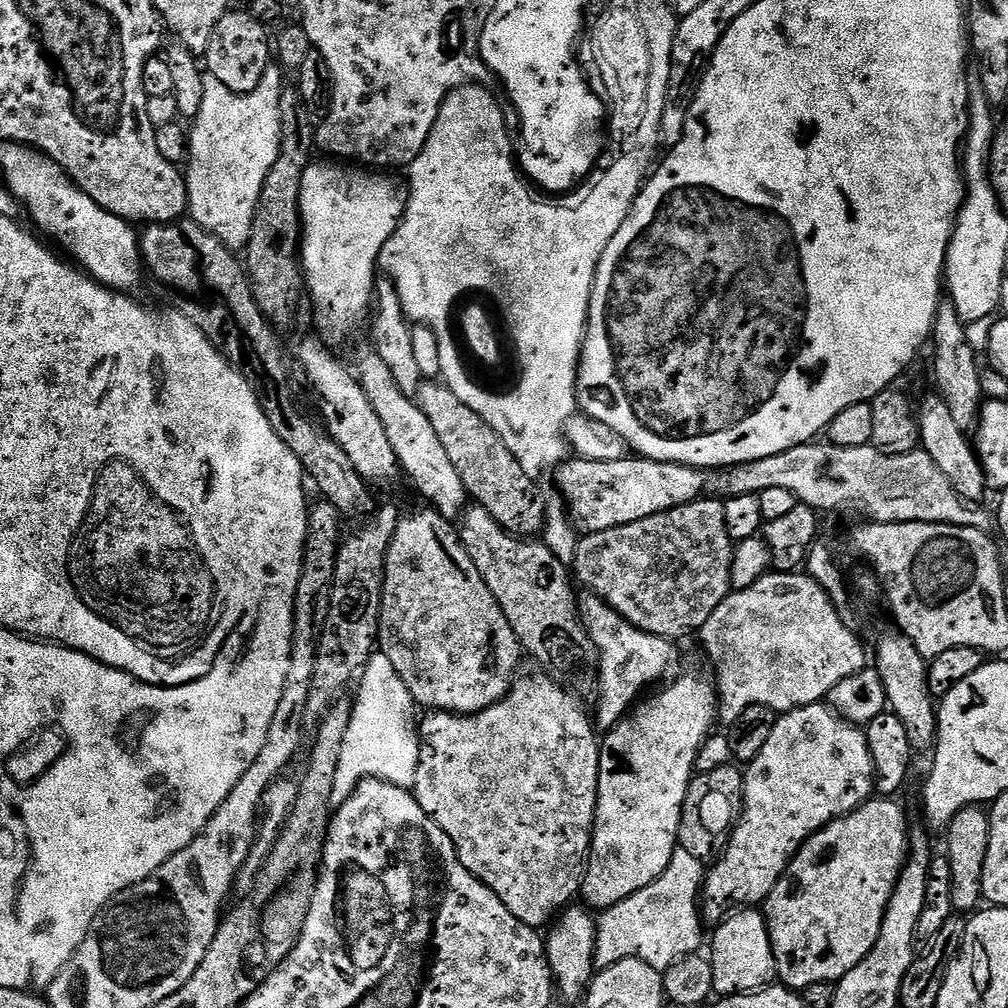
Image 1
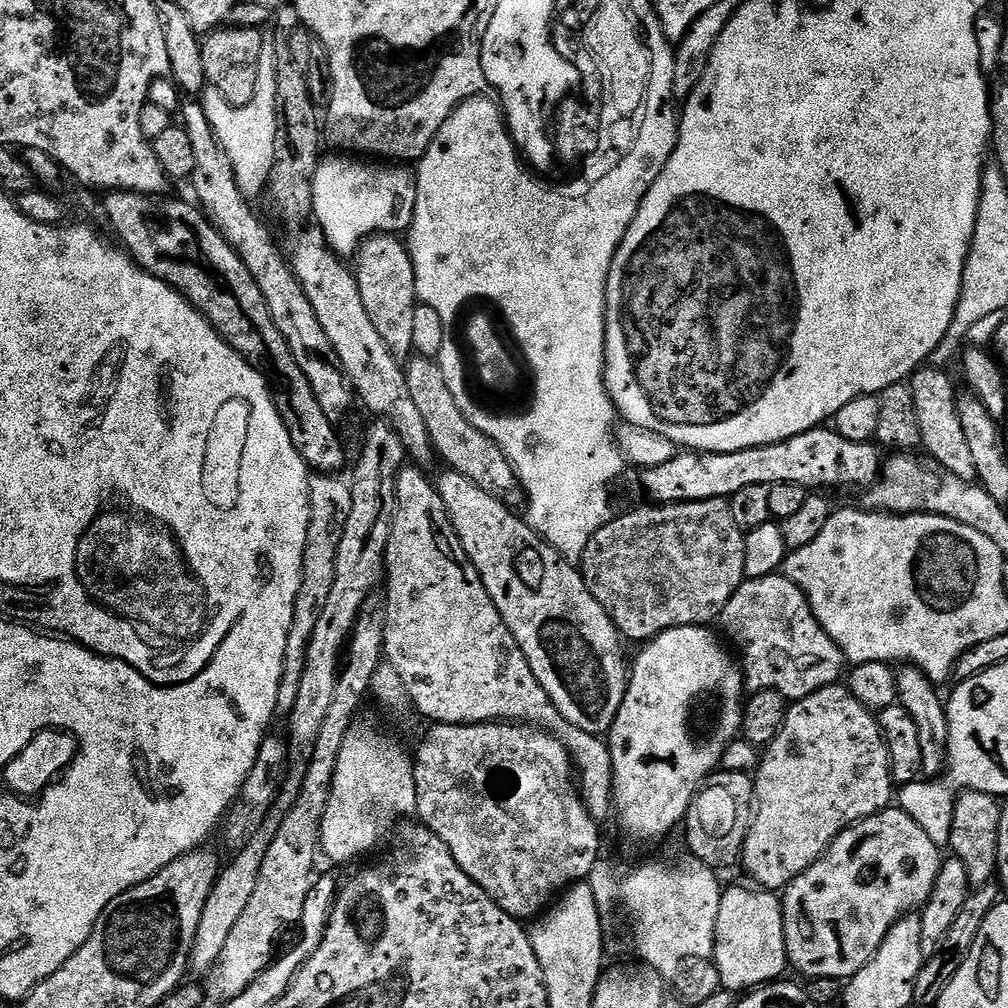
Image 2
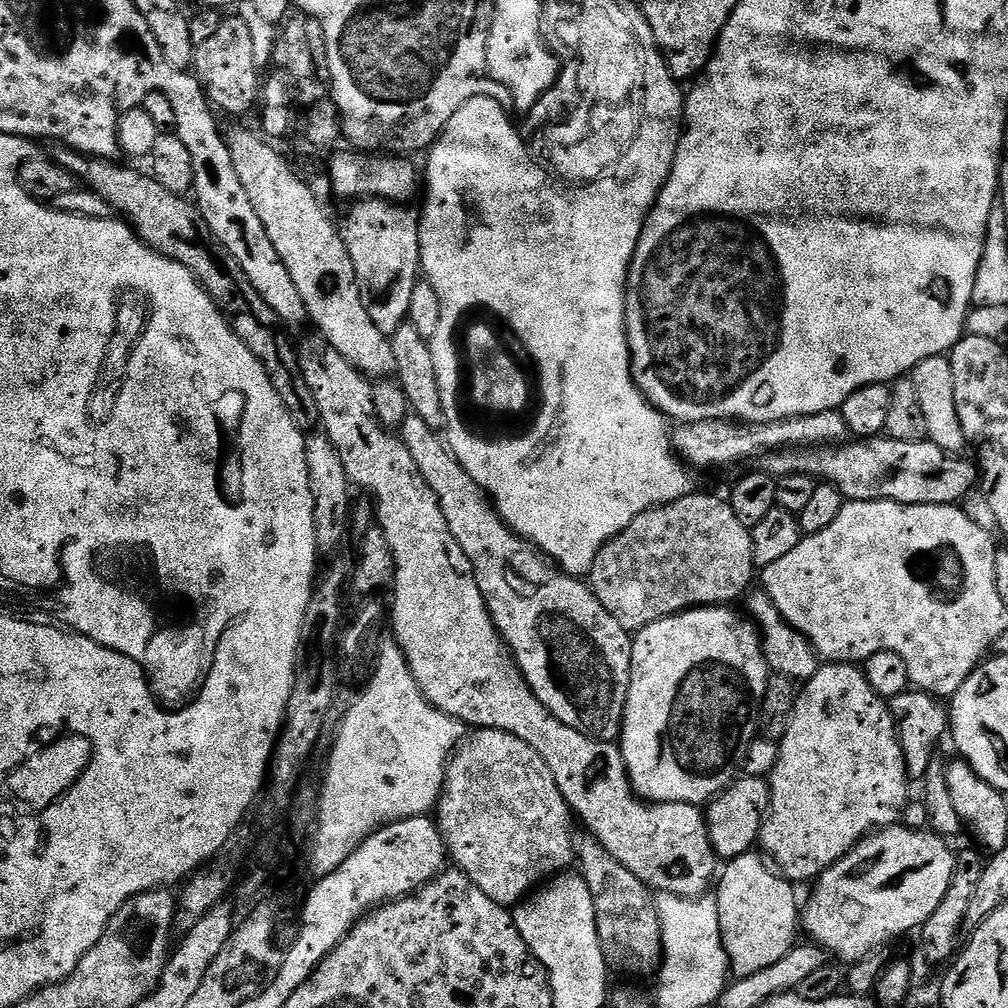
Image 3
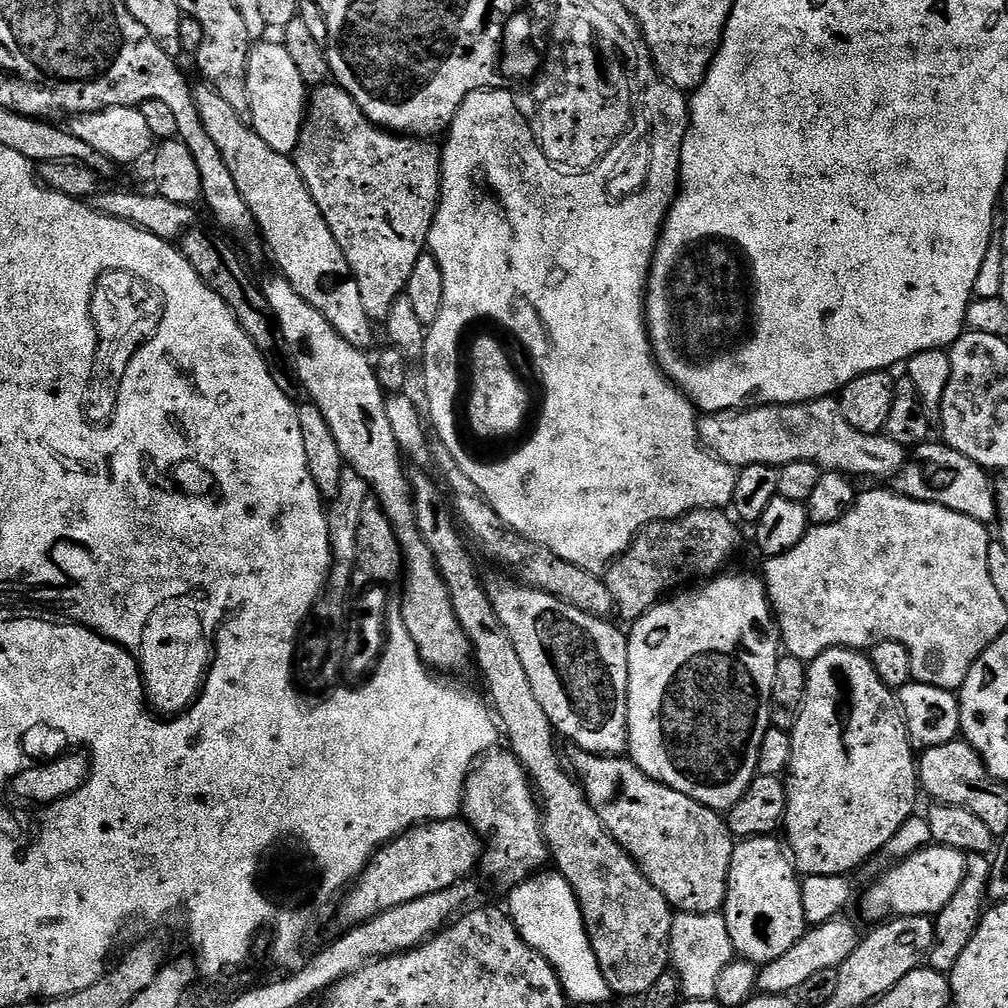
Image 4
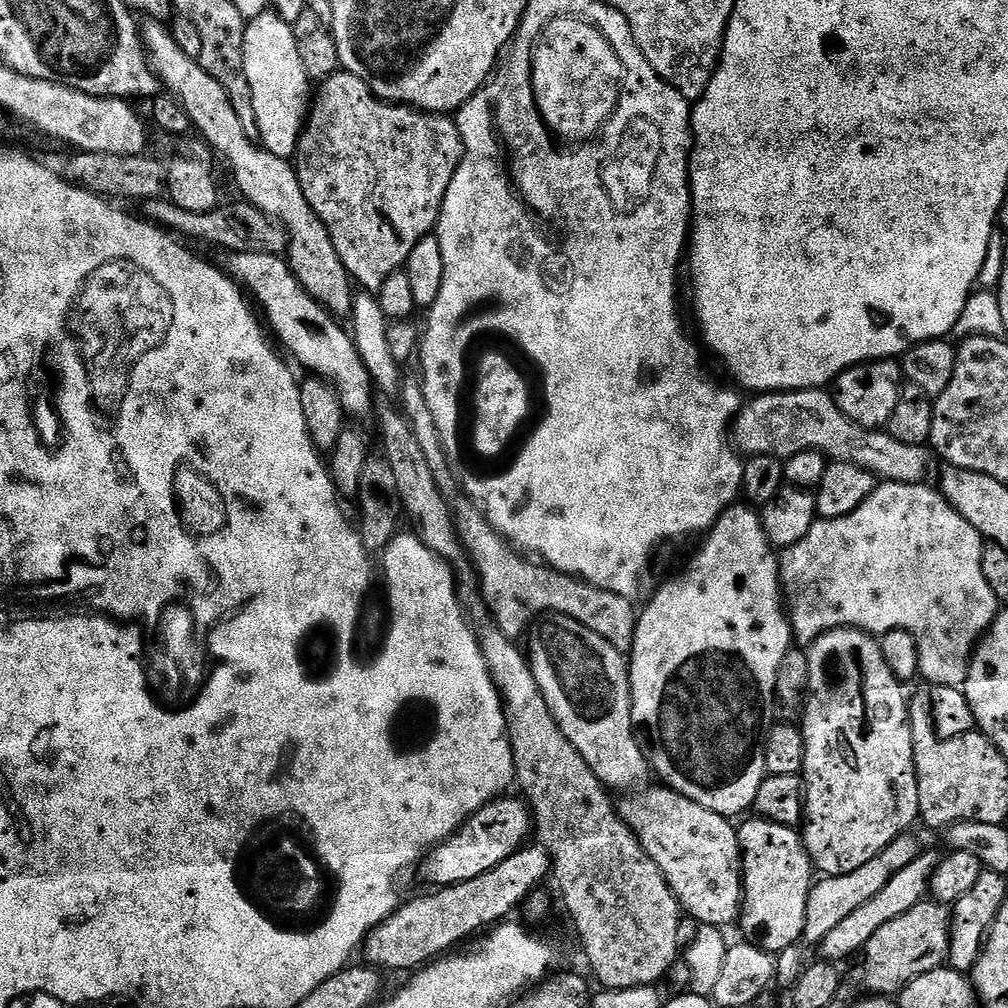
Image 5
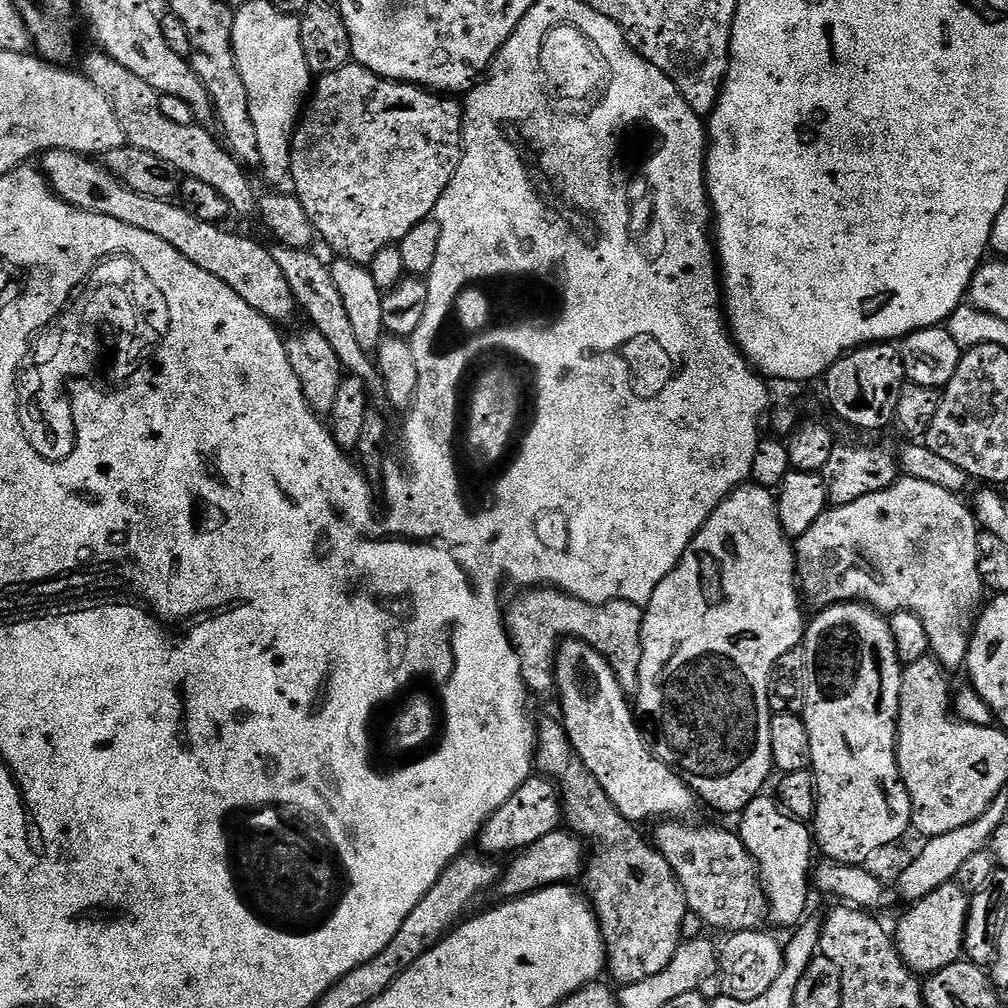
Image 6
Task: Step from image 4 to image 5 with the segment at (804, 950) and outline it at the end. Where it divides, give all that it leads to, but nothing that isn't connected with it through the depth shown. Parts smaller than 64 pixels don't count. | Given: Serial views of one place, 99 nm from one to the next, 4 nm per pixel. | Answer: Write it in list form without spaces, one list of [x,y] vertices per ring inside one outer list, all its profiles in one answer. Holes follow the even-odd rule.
[[[928,850],[921,851],[920,855],[914,858],[905,869],[894,874],[890,878],[890,882],[886,883],[886,886],[882,887],[874,898],[867,899],[858,910],[851,911],[830,934],[827,934],[822,943],[823,959],[829,962],[841,962],[840,960],[854,952],[863,953],[866,942],[870,942],[870,938],[874,938],[874,933],[882,930],[882,926],[886,926],[886,922],[894,922],[894,918],[906,914],[906,910],[910,910],[929,895],[932,875],[937,863],[938,856]]]

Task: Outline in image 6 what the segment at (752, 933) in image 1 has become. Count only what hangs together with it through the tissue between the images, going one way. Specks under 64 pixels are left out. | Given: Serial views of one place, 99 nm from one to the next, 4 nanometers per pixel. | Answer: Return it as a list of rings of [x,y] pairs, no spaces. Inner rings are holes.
[[[761,794],[755,800],[751,800],[744,811],[739,813],[738,820],[740,841],[744,843],[746,850],[754,858],[756,869],[760,871],[760,885],[764,888],[764,897],[768,900],[767,919],[773,920],[780,928],[791,929],[799,925],[806,916],[804,911],[808,908],[808,888],[810,892],[810,877],[814,872],[814,836],[809,825],[788,815],[773,797],[772,800],[768,797],[768,794]]]

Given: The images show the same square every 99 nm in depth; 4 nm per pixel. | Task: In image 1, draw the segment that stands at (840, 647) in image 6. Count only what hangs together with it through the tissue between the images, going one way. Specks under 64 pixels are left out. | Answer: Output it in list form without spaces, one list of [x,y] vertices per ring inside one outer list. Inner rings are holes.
[[[824,702],[783,713],[777,719],[774,731],[770,733],[770,742],[766,742],[762,754],[758,754],[758,758],[754,758],[754,762],[747,765],[744,772],[744,807],[740,818],[728,838],[727,848],[721,851],[704,877],[703,919],[715,926],[732,909],[763,905],[800,847],[832,820],[850,814],[873,799],[875,792],[874,758],[870,754],[868,733],[863,727],[844,720]]]

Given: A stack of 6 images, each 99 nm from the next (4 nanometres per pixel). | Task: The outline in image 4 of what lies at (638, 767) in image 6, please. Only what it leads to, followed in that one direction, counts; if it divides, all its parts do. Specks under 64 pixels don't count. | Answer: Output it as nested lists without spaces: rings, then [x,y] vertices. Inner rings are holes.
[[[488,580],[486,587],[488,597],[502,622],[506,626],[506,634],[510,634],[510,642],[514,642],[514,650],[518,650],[518,659],[522,662],[526,674],[530,678],[530,687],[534,690],[534,698],[538,698],[538,706],[546,710],[546,718],[550,718],[552,727],[556,729],[561,737],[564,736],[569,741],[569,745],[581,748],[587,752],[593,752],[599,756],[619,756],[628,746],[628,637],[622,631],[619,632],[611,623],[611,619],[586,614],[586,610],[578,610],[578,606],[570,606],[550,594],[546,594],[537,588],[527,588],[519,582],[509,582],[504,580]]]

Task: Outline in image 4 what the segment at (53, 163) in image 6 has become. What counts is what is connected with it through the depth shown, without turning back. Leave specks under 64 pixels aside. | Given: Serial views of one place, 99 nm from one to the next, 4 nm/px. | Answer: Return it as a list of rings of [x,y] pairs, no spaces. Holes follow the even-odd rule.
[[[288,280],[263,281],[262,291],[266,302],[270,302],[283,347],[292,355],[291,367],[299,387],[303,391],[305,388],[307,399],[322,410],[322,416],[330,422],[330,430],[338,441],[338,450],[342,450],[345,465],[368,483],[371,495],[379,500],[396,532],[400,550],[404,553],[404,605],[400,608],[403,631],[414,640],[418,654],[429,669],[444,674],[466,667],[474,656],[472,643],[454,614],[446,582],[418,528],[412,482],[409,473],[404,473],[406,460],[398,446],[398,438],[394,438],[390,418],[386,418],[386,393],[372,369],[369,353],[346,342],[321,312],[301,298]]]

